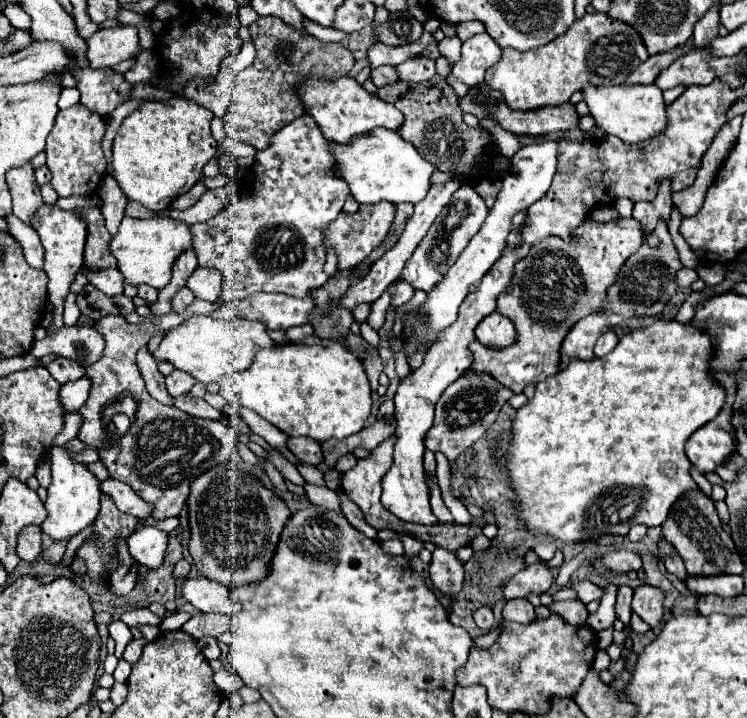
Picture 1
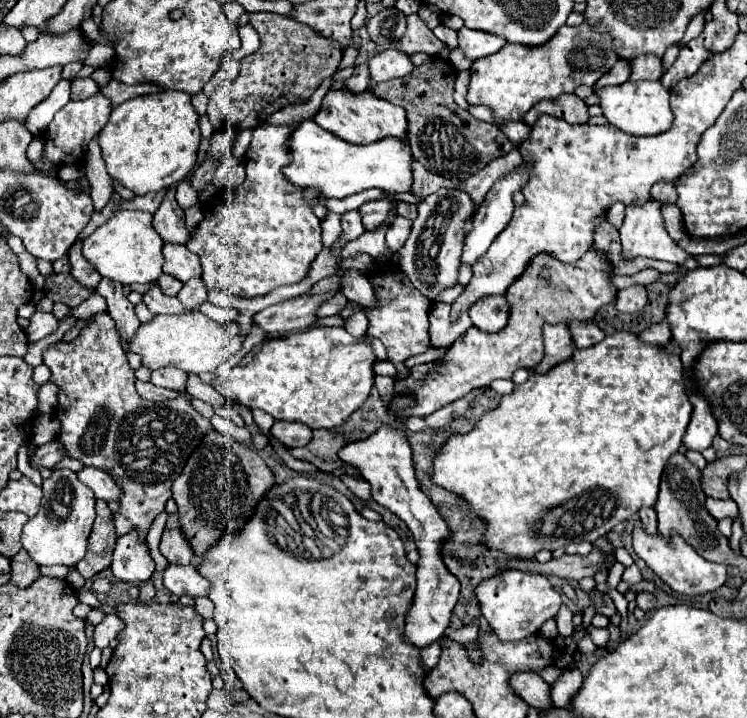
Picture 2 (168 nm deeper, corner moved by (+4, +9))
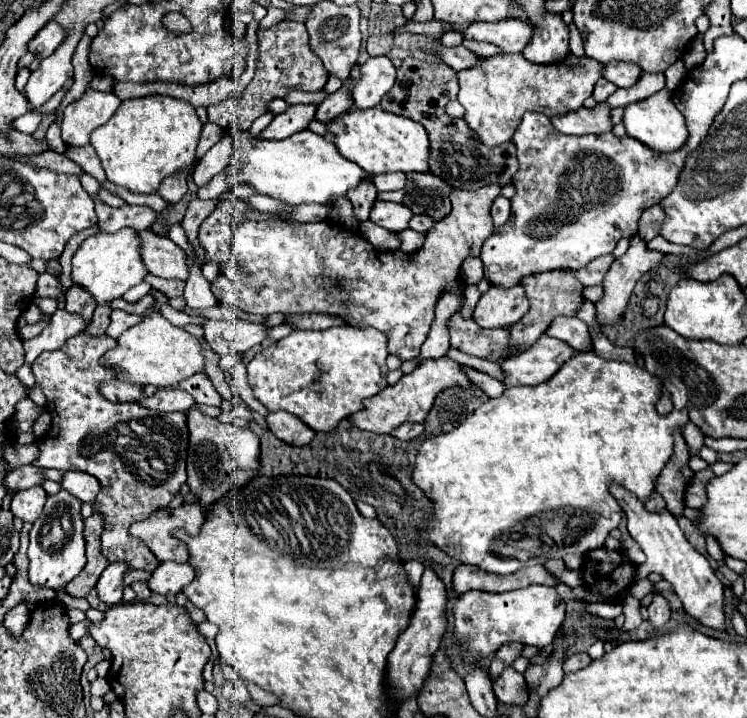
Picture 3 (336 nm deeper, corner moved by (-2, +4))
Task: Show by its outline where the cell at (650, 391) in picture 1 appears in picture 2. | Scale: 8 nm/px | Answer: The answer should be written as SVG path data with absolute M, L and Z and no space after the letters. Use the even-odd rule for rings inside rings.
M621 330L621 332L615 332L613 336L607 336L603 342L595 344L593 348L577 350L573 358L553 366L545 374L531 372L529 380L525 384L515 386L513 394L503 396L501 404L495 410L487 412L471 432L453 434L445 442L441 452L435 456L433 482L447 488L449 492L463 496L471 504L473 512L477 512L481 518L487 520L487 536L483 542L489 548L503 550L515 558L527 560L527 558L533 558L535 552L543 548L557 550L569 542L585 542L585 540L595 542L597 538L607 536L619 522L635 516L641 508L653 508L657 502L657 494L659 494L661 474L667 466L667 460L679 450L683 434L691 420L691 414L693 414L693 406L683 388L683 364L681 364L679 354L665 352L661 350L659 344L647 344L637 334Z

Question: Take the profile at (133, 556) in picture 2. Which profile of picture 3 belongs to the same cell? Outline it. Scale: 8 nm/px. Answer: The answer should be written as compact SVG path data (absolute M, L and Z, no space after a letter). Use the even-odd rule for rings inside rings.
M109 565L97 585L95 585L95 591L97 591L97 597L107 603L107 605L117 605L121 603L121 597L123 597L123 575L127 573L127 565Z

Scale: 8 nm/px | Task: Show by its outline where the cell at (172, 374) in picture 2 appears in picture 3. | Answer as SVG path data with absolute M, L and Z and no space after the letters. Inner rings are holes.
M159 389L153 397L149 397L147 401L137 401L139 405L147 407L147 409L155 409L155 411L163 411L163 413L173 413L173 411L181 411L185 413L195 401L191 401L189 393L183 391L169 391L169 389Z

